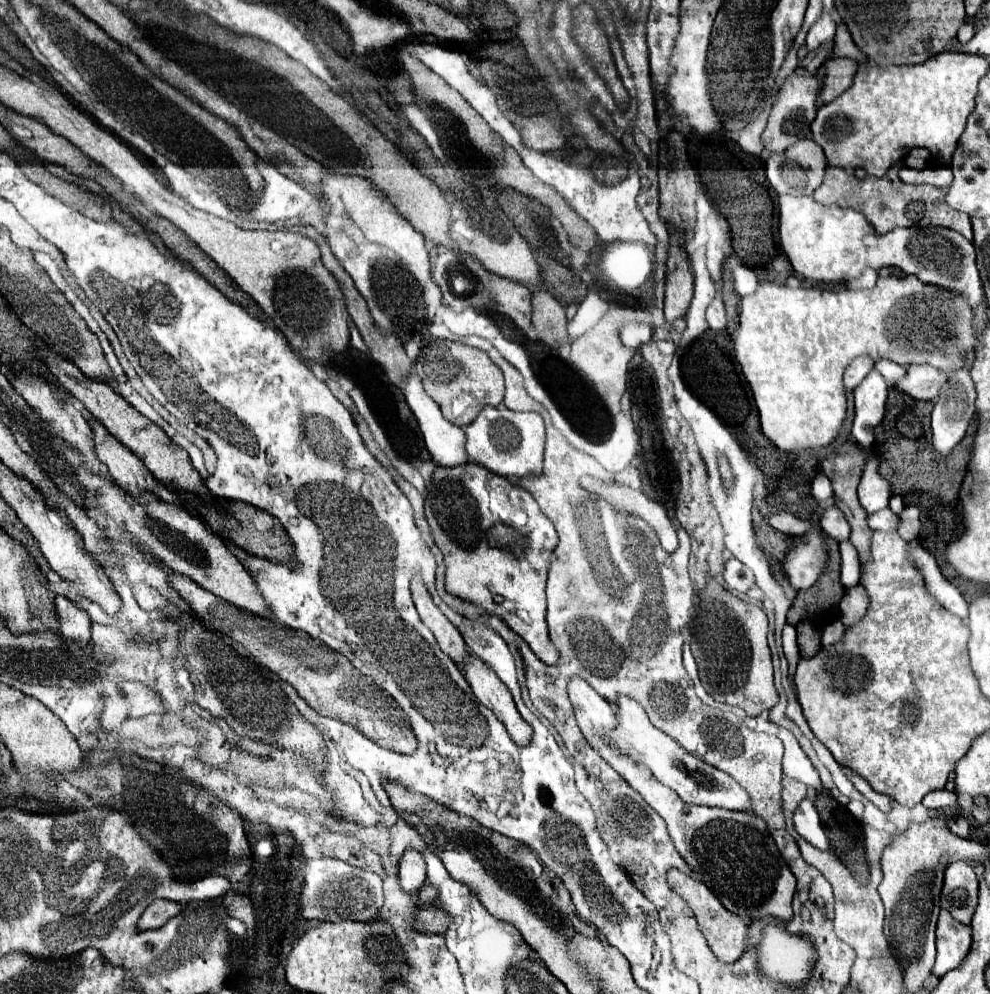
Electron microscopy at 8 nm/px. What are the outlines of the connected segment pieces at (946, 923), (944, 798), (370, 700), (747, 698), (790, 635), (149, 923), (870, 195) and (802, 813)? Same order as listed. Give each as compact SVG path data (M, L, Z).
M941 911L937 921L937 961L933 965L933 975L943 977L951 969L959 969L971 951L971 927L955 921L949 911Z
M945 789L927 793L927 797L923 799L923 805L927 809L959 809L955 793L953 791L945 791Z
M171 571L171 581L175 581L175 589L179 589L183 597L187 597L187 603L199 619L209 623L219 633L237 641L261 665L271 667L271 671L279 675L281 681L293 685L301 695L305 695L305 699L319 715L333 717L355 727L383 749L401 755L411 755L417 749L417 737L411 733L403 709L387 693L383 693L383 689L379 689L379 685L375 685L371 677L359 673L351 665L351 661L347 661L347 657L331 651L327 645L323 645L323 641L317 641L303 631L287 629L277 621L267 621L249 611L237 609L235 605L201 589L189 577L175 575Z
M711 579L697 591L691 635L691 651L697 661L699 679L715 701L737 705L749 717L757 717L779 703L767 647L767 617L761 607L737 599Z
M785 625L785 629L783 629L783 653L785 653L785 659L789 661L789 675L793 677L797 661L801 657L799 645L797 645L797 631L793 625Z
M155 899L139 917L137 929L139 931L151 931L151 929L161 929L169 919L181 913L181 903L167 901L167 899Z
M827 167L823 183L813 193L815 201L823 205L839 205L839 207L851 207L867 217L867 221L873 225L875 231L891 231L895 227L913 227L913 225L941 225L949 227L957 233L961 233L967 239L973 239L971 233L971 221L967 213L959 213L957 209L951 209L945 201L945 191L935 185L911 185L903 183L897 177L897 167L889 169L889 173L881 179L877 177L865 177L857 179L847 175L839 167Z
M803 799L799 809L795 811L795 831L817 849L821 849L821 851L831 849L825 829L821 825L819 813L817 813L813 801L809 801L809 799Z

